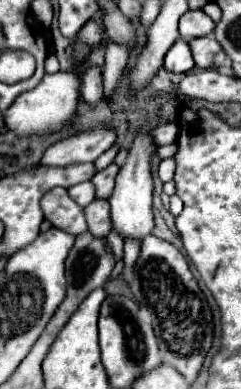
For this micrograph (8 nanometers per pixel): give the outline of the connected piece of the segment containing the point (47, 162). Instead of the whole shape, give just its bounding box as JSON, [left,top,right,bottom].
[42,126,116,166]

